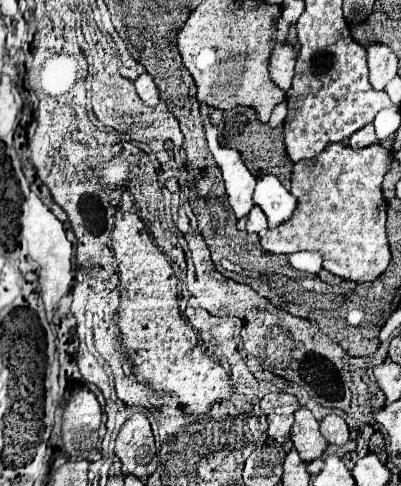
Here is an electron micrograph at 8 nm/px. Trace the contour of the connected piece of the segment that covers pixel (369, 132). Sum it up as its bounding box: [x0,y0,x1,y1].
[349,125,377,149]

